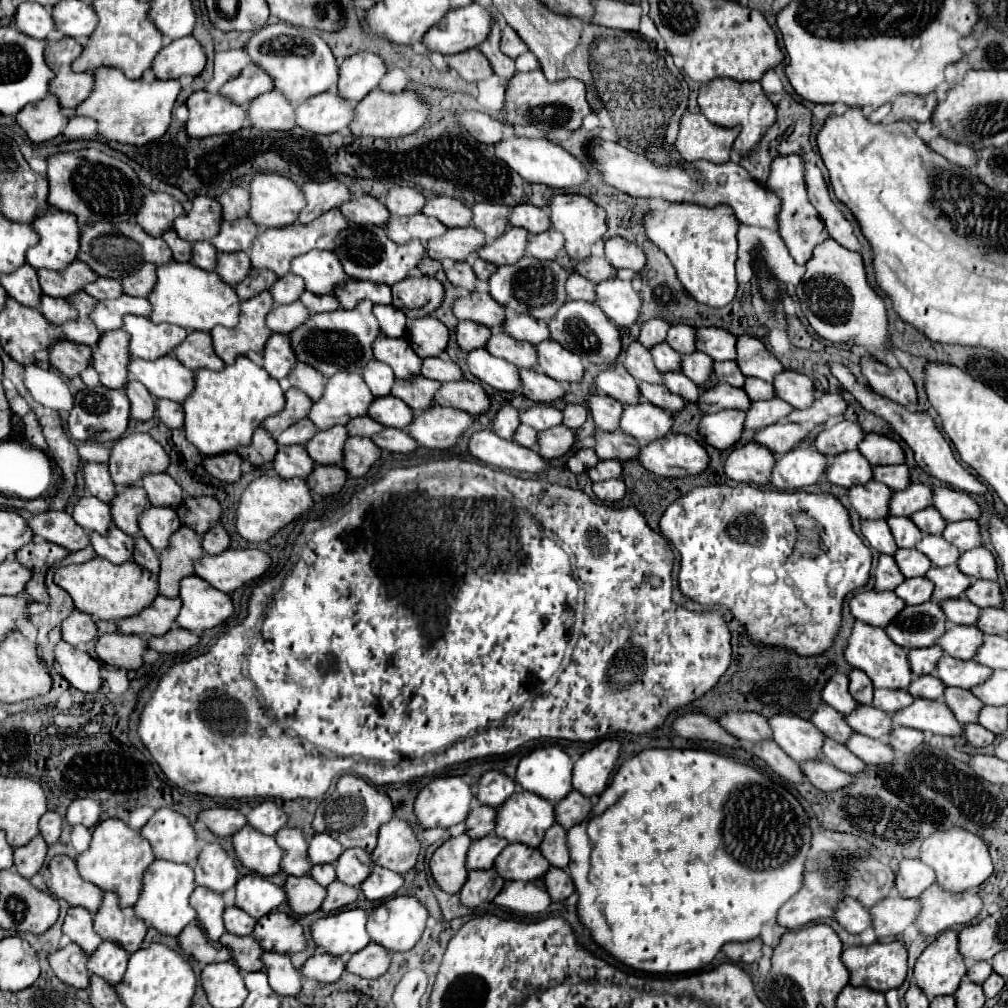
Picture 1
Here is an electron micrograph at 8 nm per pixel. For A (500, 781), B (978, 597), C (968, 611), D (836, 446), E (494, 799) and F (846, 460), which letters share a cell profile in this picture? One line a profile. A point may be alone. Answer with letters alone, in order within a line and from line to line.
A E
B
C
D
F

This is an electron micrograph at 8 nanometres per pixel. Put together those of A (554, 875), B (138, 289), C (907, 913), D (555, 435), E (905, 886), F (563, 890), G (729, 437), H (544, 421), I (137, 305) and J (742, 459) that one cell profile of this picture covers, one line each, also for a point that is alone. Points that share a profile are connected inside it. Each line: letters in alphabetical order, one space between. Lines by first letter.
A F
B
C
D
E
G
H
I
J

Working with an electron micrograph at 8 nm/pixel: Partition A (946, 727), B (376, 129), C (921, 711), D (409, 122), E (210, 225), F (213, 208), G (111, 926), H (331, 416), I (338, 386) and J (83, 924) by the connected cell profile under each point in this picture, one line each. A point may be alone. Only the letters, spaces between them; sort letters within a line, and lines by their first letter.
A C
B D
E F
G
H I
J

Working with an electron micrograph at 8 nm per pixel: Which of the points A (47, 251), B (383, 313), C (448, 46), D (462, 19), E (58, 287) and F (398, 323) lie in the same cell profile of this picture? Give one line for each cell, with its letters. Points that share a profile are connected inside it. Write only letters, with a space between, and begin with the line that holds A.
A
B F
C D
E

